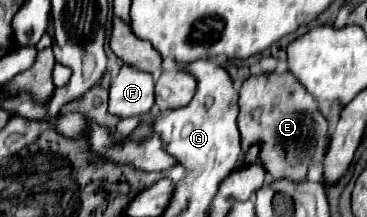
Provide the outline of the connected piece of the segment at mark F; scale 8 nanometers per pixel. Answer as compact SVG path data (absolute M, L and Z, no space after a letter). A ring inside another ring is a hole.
M123 64L121 72L111 82L109 112L119 118L141 116L153 106L153 76Z

